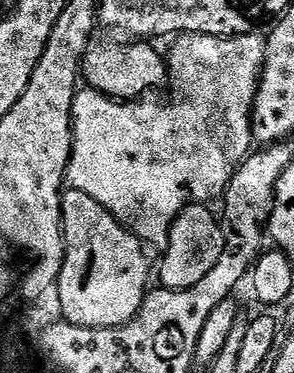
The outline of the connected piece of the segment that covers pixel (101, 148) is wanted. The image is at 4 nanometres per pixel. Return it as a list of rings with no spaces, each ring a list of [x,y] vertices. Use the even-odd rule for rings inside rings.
[[[257,32],[246,33],[242,37],[205,37],[199,33],[188,33],[177,38],[178,41],[170,49],[170,57],[168,53],[168,77],[174,81],[174,89],[178,93],[182,93],[179,97],[174,97],[171,101],[150,101],[154,99],[135,99],[133,101],[124,101],[113,97],[106,97],[102,93],[98,93],[95,89],[82,87],[75,92],[74,106],[72,107],[72,115],[74,116],[74,146],[72,147],[72,155],[70,156],[70,166],[66,169],[66,179],[69,188],[76,191],[84,191],[84,195],[92,195],[92,199],[96,199],[96,203],[100,203],[121,225],[135,233],[142,241],[142,244],[151,250],[165,251],[168,247],[168,239],[170,238],[170,225],[175,219],[181,215],[184,210],[192,205],[199,203],[210,203],[214,196],[225,194],[226,184],[230,182],[232,172],[232,164],[230,165],[230,157],[226,154],[226,149],[222,146],[220,138],[214,134],[214,128],[218,125],[218,104],[226,97],[226,129],[230,133],[234,133],[234,153],[238,159],[245,158],[252,149],[252,134],[250,131],[250,115],[254,111],[254,96],[258,90],[258,78],[262,72],[262,64],[264,63],[264,55],[266,54],[266,42]]]

